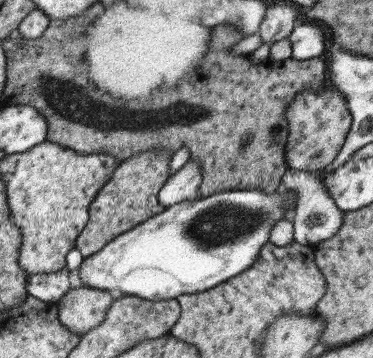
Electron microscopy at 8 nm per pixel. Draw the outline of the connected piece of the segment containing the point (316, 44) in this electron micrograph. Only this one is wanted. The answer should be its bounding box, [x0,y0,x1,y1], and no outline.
[287,21,328,60]

